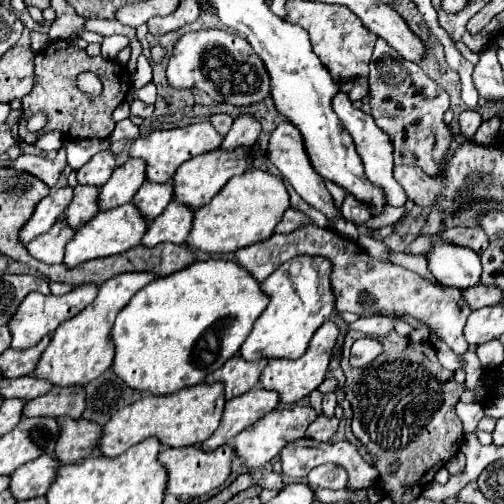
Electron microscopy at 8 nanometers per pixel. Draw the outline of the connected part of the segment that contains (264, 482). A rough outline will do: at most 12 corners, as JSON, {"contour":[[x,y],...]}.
{"contour":[[269,472],[257,482],[267,490],[281,490],[279,474]]}

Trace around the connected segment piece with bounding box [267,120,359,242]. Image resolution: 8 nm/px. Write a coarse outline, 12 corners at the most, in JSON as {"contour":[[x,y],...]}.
{"contour":[[285,120],[269,138],[267,158],[305,202],[357,242],[357,226],[345,222],[313,172],[303,138]]}

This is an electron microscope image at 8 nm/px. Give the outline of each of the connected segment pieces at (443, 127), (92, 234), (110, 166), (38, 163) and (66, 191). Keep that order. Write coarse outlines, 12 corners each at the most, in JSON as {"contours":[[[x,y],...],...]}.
{"contours":[[[377,40],[375,124],[395,164],[437,176],[453,142],[449,94]],[[133,204],[99,212],[65,246],[63,264],[127,252],[147,222]],[[97,154],[77,172],[77,182],[101,188],[115,170],[115,158]],[[65,148],[53,160],[21,154],[11,168],[35,174],[47,186],[55,186],[65,170]],[[69,186],[45,196],[19,232],[21,244],[49,232],[73,198]]]}

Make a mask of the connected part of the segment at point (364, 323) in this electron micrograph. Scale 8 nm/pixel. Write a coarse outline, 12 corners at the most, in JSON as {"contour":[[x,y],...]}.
{"contour":[[367,316],[349,324],[365,336],[381,338],[393,330],[393,318]]}

